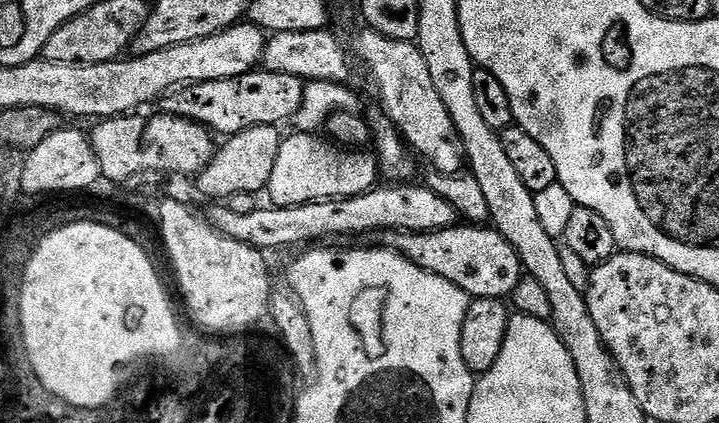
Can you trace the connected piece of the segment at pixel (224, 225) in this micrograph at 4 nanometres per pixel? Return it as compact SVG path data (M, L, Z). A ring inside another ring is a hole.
M396 182L391 186L377 186L371 188L369 192L363 192L357 196L346 196L342 200L315 200L309 204L299 204L298 206L286 206L277 208L275 206L258 206L250 210L250 214L234 214L227 203L216 202L211 205L212 209L206 212L208 223L213 224L226 238L234 238L234 242L246 242L251 248L269 250L268 248L294 248L300 246L312 246L317 242L328 242L331 236L360 236L363 232L437 232L443 228L451 228L457 223L458 217L454 206L446 202L434 190L427 186L416 185L416 182Z

